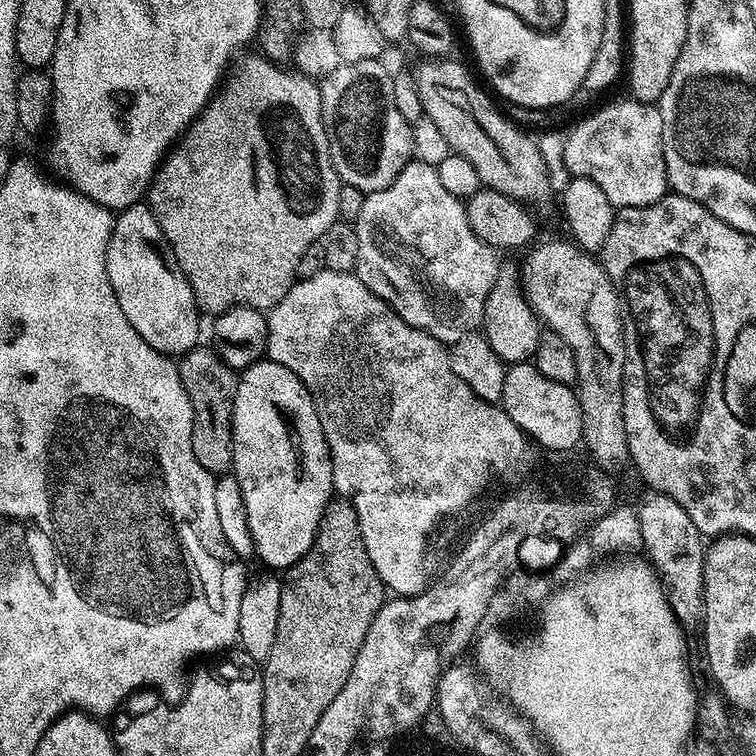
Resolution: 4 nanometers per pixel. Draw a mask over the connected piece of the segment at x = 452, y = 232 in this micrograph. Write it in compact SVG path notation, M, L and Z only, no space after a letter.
M415 158L409 160L390 186L365 195L354 227L358 238L354 275L374 295L386 301L407 324L429 332L445 346L458 342L458 338L483 325L484 303L498 275L497 253L470 230L462 201L444 189L435 164Z

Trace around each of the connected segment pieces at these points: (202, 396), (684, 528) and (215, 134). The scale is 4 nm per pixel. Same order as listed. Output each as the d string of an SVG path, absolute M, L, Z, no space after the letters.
M197 346L179 357L182 386L192 407L192 449L194 458L207 472L224 474L232 466L232 399L237 373L217 354L215 347Z
M659 494L649 497L639 507L643 551L648 551L647 557L666 585L668 602L676 619L684 626L699 625L704 618L705 537L700 535L698 526L690 522L690 514L686 514L674 498Z
M265 55L248 56L231 65L218 91L201 109L200 115L184 129L174 147L160 161L146 193L146 203L154 214L178 266L190 282L197 309L219 314L231 308L270 310L291 290L298 277L298 258L306 254L306 246L319 242L332 223L338 220L338 196L342 181L328 157L328 143L320 121L320 86L311 75L300 70L287 72L287 67L271 62Z

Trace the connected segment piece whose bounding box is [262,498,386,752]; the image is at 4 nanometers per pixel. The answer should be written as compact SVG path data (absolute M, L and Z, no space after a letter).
M333 498L328 501L320 519L314 542L304 557L287 569L283 577L281 604L278 606L277 633L269 657L262 663L264 674L264 733L268 735L268 752L280 750L284 744L302 740L306 730L304 722L310 722L315 733L324 720L324 712L334 702L338 690L346 686L350 668L370 624L386 601L386 589L366 554L366 542L362 542L362 530L358 526L358 514L351 500Z

